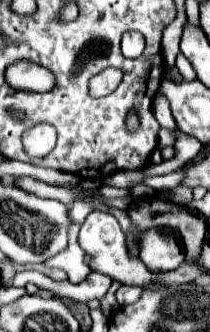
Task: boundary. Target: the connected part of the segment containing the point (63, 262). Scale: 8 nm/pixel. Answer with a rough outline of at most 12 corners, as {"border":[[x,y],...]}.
{"border":[[69,216],[69,246],[47,266],[65,270],[69,282],[85,280],[79,228]]}

